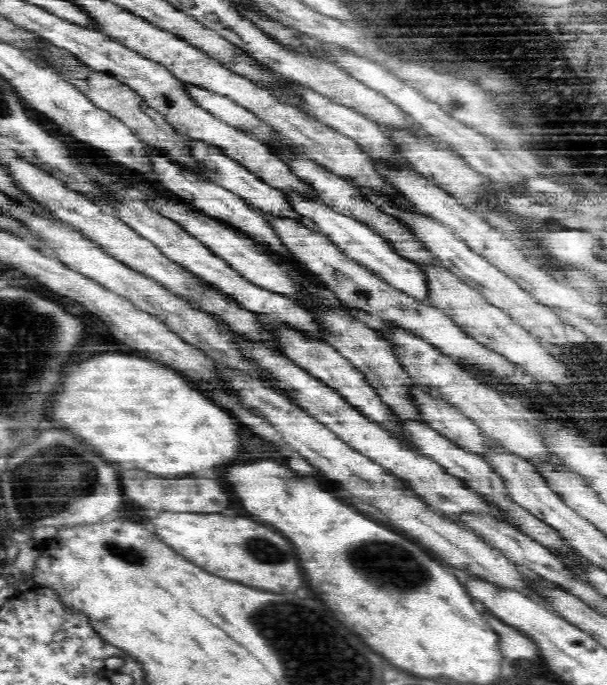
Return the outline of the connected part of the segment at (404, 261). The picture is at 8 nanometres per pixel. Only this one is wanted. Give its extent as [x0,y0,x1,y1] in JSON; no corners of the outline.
[288,195,431,303]

